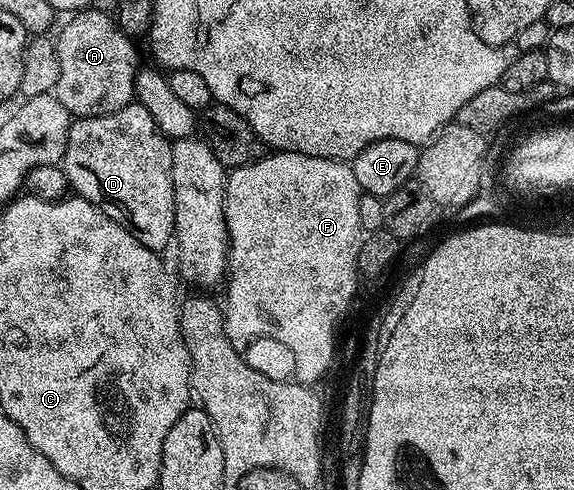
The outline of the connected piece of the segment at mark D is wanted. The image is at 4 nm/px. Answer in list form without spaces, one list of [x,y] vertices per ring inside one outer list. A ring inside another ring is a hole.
[[[130,104],[110,114],[70,121],[63,165],[69,189],[76,197],[87,199],[115,224],[127,228],[143,248],[161,252],[175,238],[172,151],[170,139],[151,120],[151,112]]]

